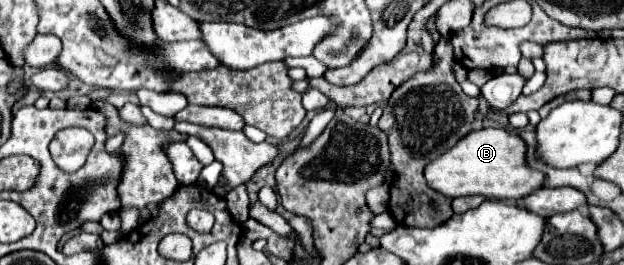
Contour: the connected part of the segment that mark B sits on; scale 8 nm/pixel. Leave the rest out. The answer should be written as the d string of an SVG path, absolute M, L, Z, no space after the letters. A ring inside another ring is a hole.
M481 128L461 138L453 150L425 168L427 184L445 196L483 194L497 200L519 200L543 186L545 174L527 166L527 144L517 132L503 128Z

